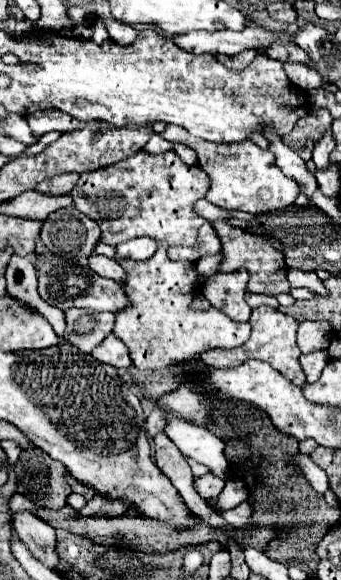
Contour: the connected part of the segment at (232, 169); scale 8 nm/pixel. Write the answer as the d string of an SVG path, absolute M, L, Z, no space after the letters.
M167 125L161 133L167 141L179 141L195 149L199 157L199 165L211 177L211 189L207 191L205 199L223 209L235 209L245 213L271 213L279 209L287 209L295 203L299 195L299 185L287 177L275 163L275 155L271 151L259 149L255 143L239 143L239 147L231 145L217 145L203 139L195 139L187 131L175 125Z

